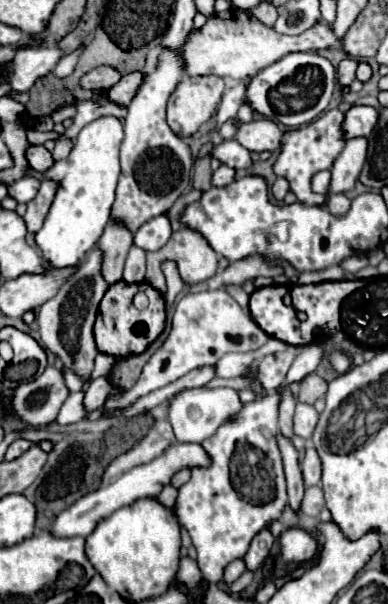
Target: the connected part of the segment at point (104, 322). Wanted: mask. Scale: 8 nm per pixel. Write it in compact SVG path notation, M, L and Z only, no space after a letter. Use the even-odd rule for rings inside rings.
M120 280L108 286L100 302L100 310L98 310L96 324L94 324L94 336L96 336L96 344L100 352L114 356L114 358L128 358L128 356L146 352L148 346L164 332L164 328L166 328L166 302L164 302L162 292L156 290L148 282L128 284ZM138 290L142 290L150 298L150 304L146 310L136 310L136 306L132 304L132 298Z

